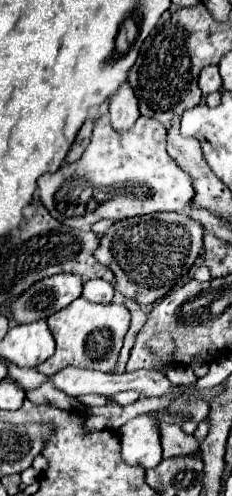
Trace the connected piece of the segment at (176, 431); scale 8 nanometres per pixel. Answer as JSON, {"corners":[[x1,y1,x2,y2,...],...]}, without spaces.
{"corners":[[159,422,159,434,161,434,163,458,173,458,179,454,193,454,195,450,199,450,199,442,193,436,185,434,181,426]]}

